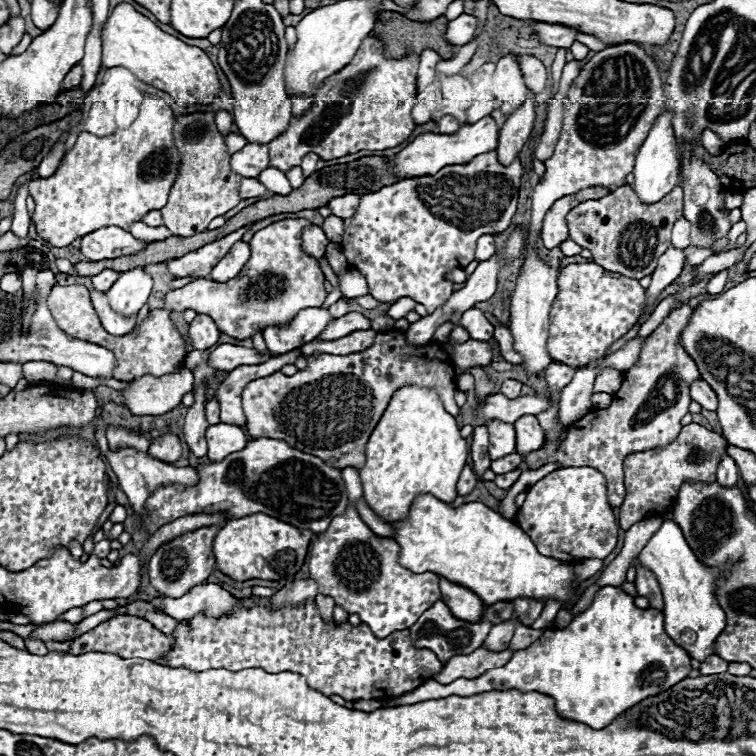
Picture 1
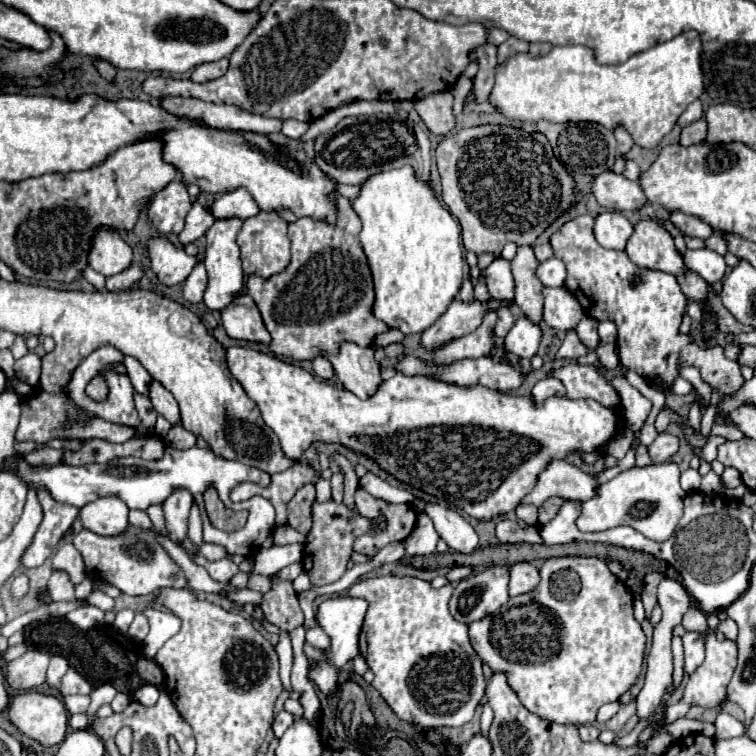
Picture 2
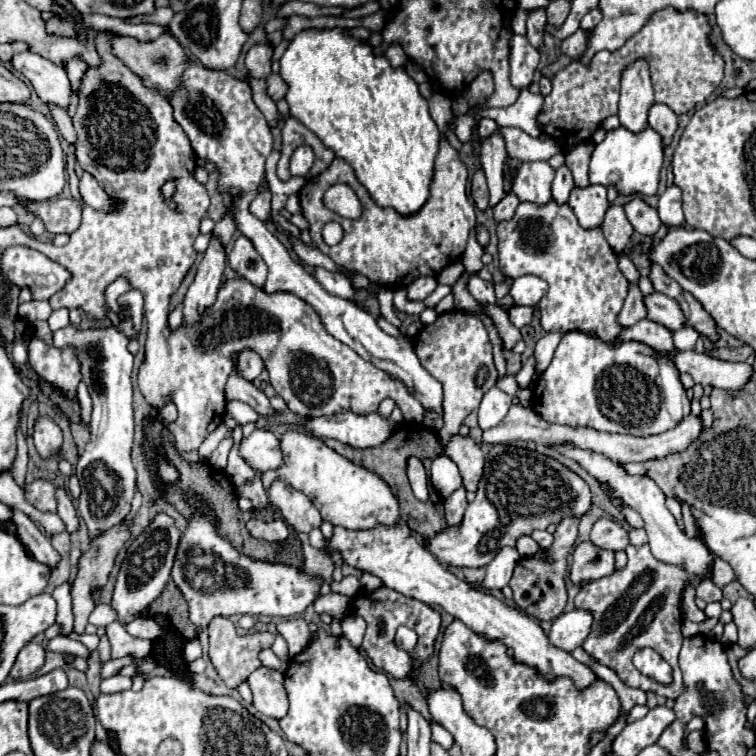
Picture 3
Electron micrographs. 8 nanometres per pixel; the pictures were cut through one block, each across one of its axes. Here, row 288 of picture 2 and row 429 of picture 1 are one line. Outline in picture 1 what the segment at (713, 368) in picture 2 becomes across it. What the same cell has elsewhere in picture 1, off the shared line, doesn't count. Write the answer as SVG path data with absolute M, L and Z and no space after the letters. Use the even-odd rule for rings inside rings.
M688 304L676 308L646 340L638 362L626 370L622 388L614 394L614 400L604 410L590 410L584 418L574 422L560 442L542 446L540 450L524 456L530 468L540 468L546 462L560 462L566 466L590 466L606 476L608 502L616 508L624 502L624 472L622 462L626 456L646 452L652 448L668 446L680 434L680 420L688 414L690 384L700 378L694 360L680 344L680 334L688 326L692 310Z

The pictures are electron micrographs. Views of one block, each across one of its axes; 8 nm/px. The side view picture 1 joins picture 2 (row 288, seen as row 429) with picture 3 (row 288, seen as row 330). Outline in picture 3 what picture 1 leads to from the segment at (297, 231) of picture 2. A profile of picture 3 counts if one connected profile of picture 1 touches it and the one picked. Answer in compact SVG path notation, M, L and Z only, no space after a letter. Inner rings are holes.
M440 140L440 152L436 156L436 172L430 186L430 198L422 206L422 210L412 216L404 218L392 208L380 208L372 198L368 198L368 192L356 180L352 166L340 158L336 158L328 170L308 180L306 186L298 192L298 198L302 206L302 216L310 224L312 244L318 250L330 256L336 264L354 268L356 272L364 274L370 282L390 290L398 290L406 288L420 276L438 276L442 268L462 258L470 230L476 226L476 208L468 198L466 184L468 170L458 158L458 152L446 140ZM334 184L348 184L356 192L362 204L362 214L358 220L346 220L330 212L322 204L322 194ZM328 220L334 220L344 228L344 240L336 246L326 246L320 234L322 226Z

